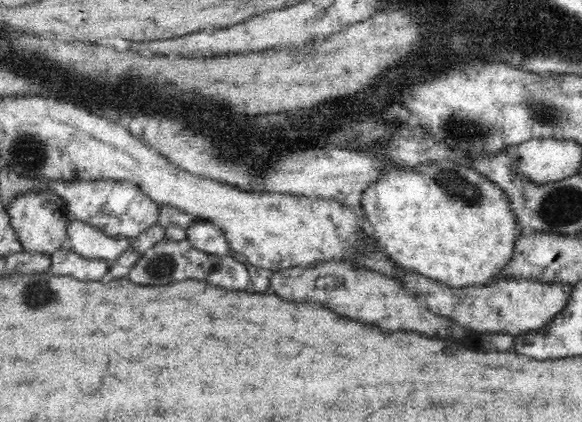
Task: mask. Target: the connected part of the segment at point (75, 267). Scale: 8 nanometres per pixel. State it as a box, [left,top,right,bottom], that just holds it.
[46,247,109,281]

